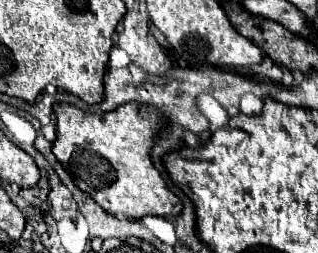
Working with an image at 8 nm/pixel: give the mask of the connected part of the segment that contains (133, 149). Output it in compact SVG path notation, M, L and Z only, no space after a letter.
M55 103L57 139L53 155L71 175L73 183L91 195L111 215L125 217L175 217L181 211L181 201L165 187L159 171L151 165L149 149L155 131L163 125L163 117L145 105L125 103L109 113L83 113L75 105Z

